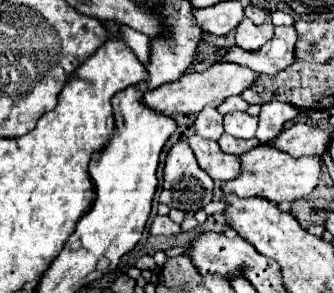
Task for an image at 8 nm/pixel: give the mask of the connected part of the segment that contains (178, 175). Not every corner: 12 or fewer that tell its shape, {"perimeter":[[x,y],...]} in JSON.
{"perimeter":[[181,138],[167,154],[161,204],[197,212],[213,180]]}

